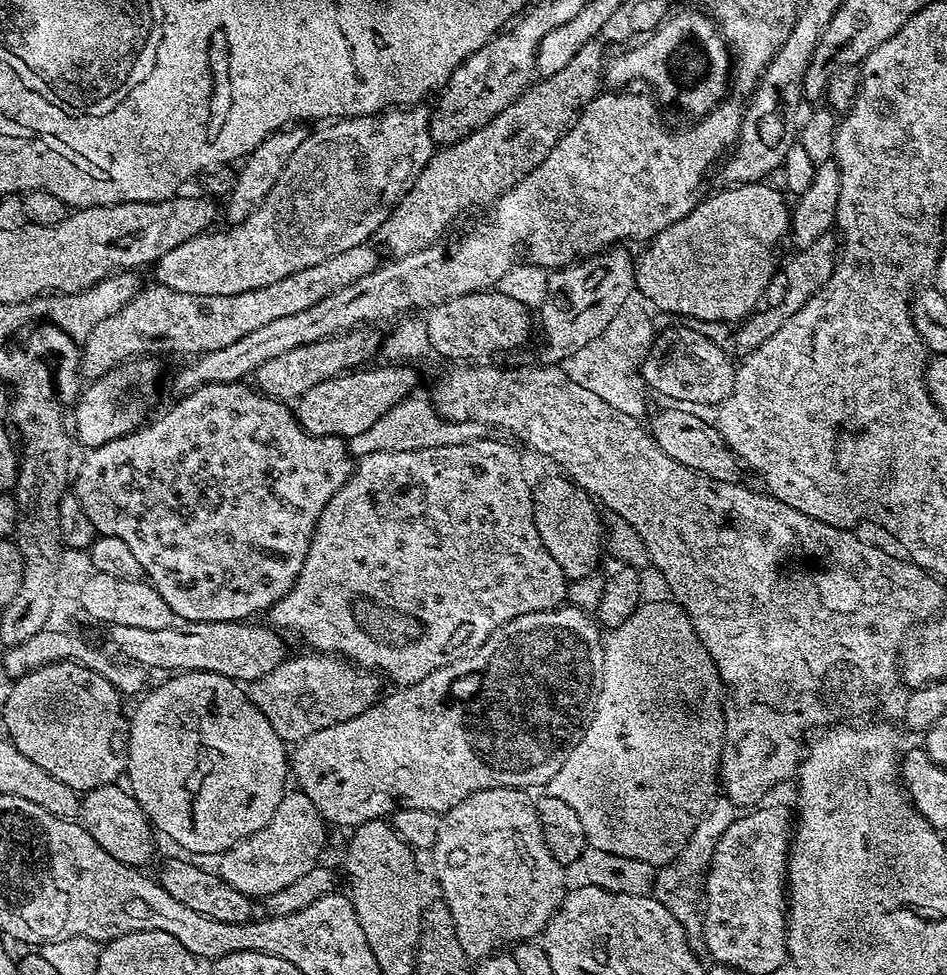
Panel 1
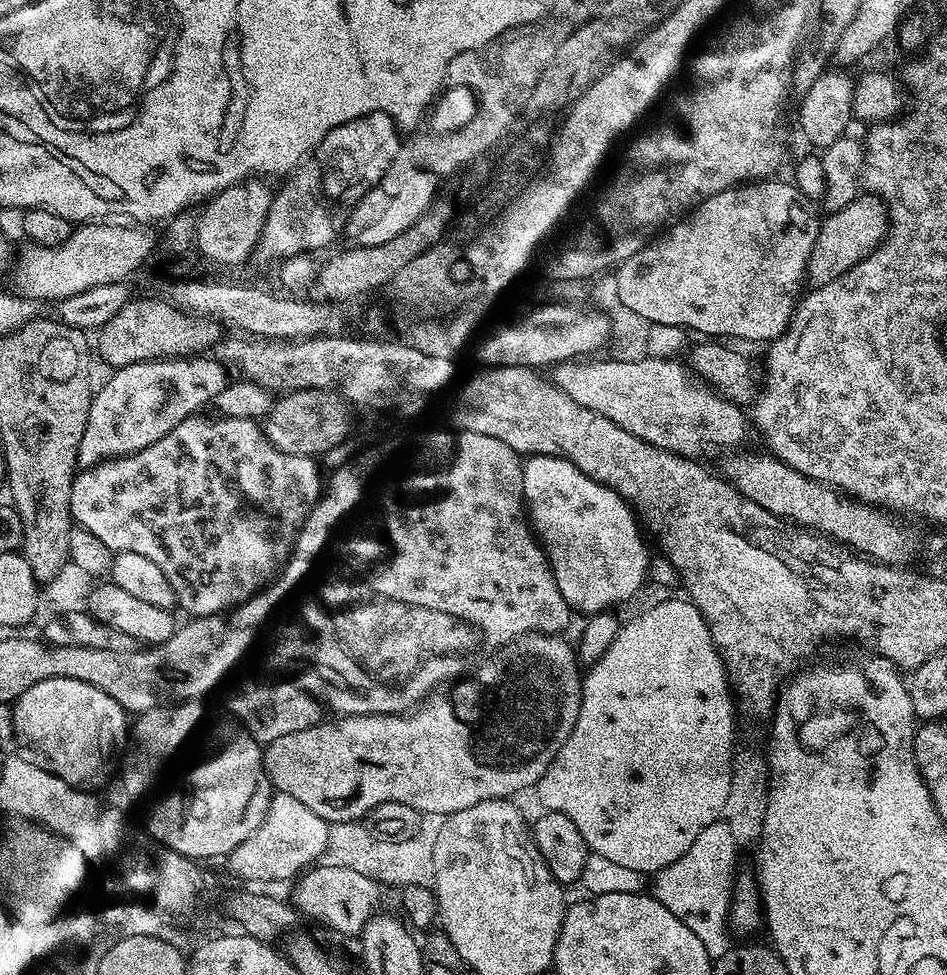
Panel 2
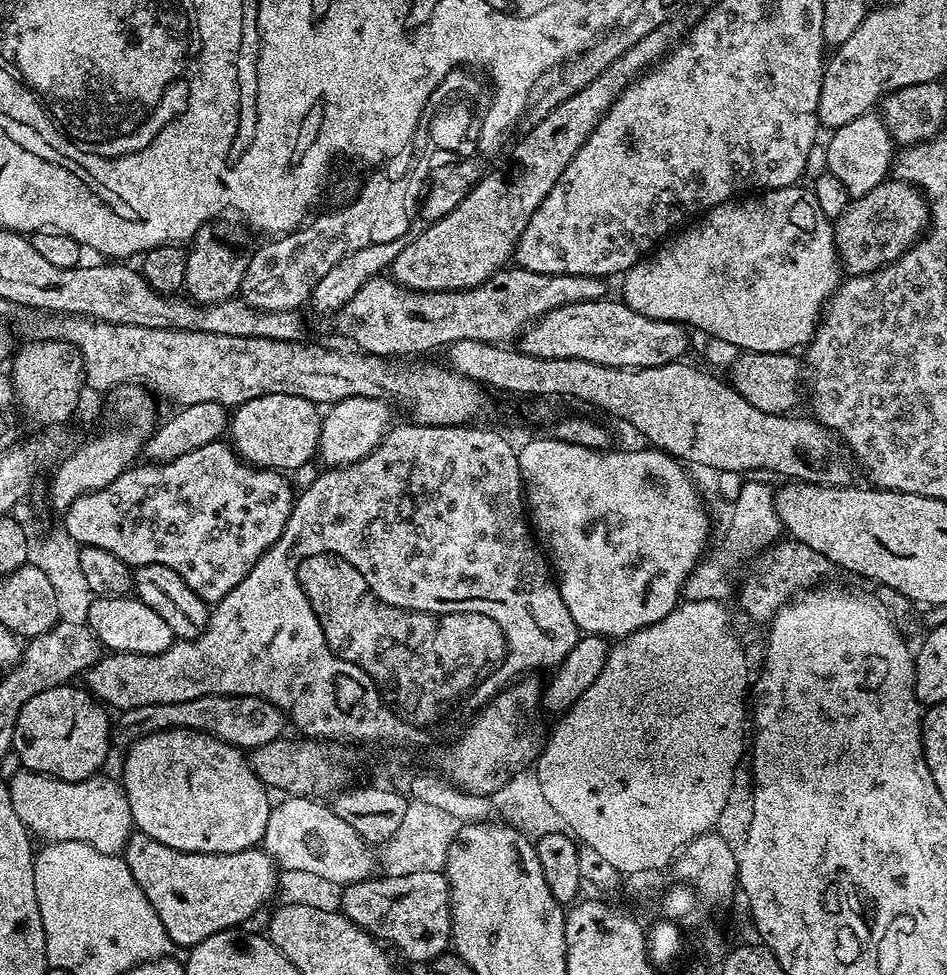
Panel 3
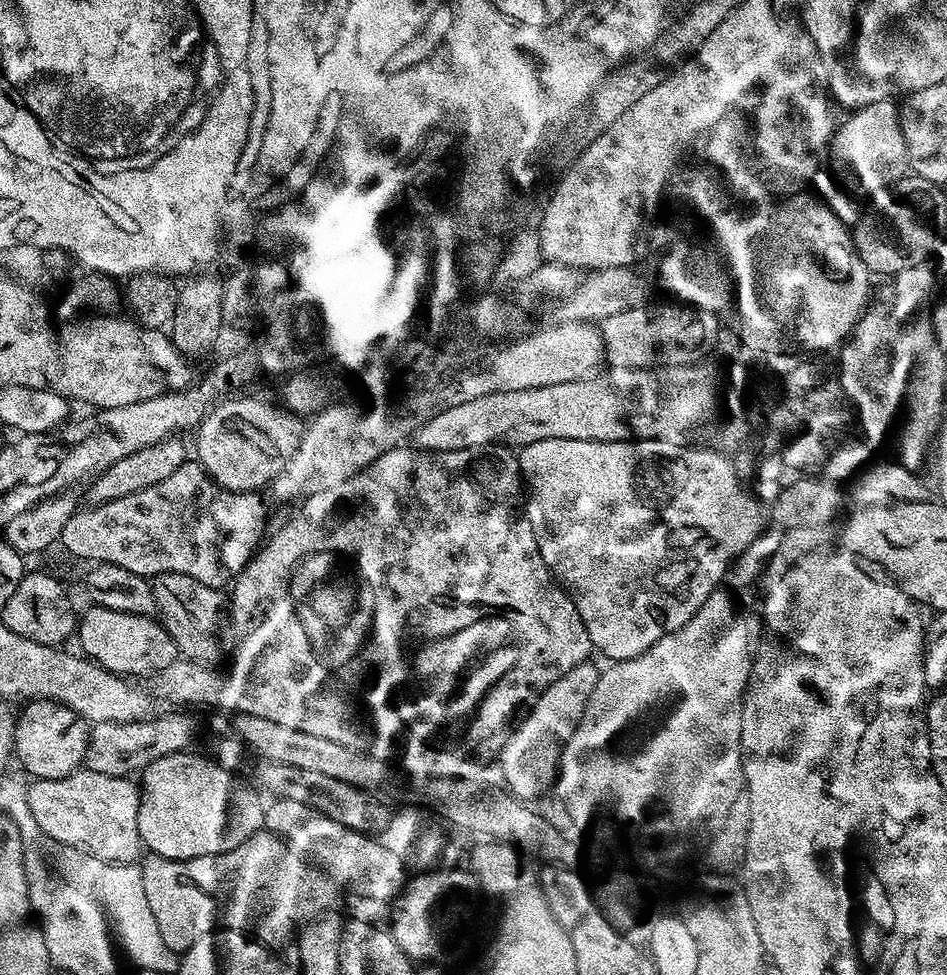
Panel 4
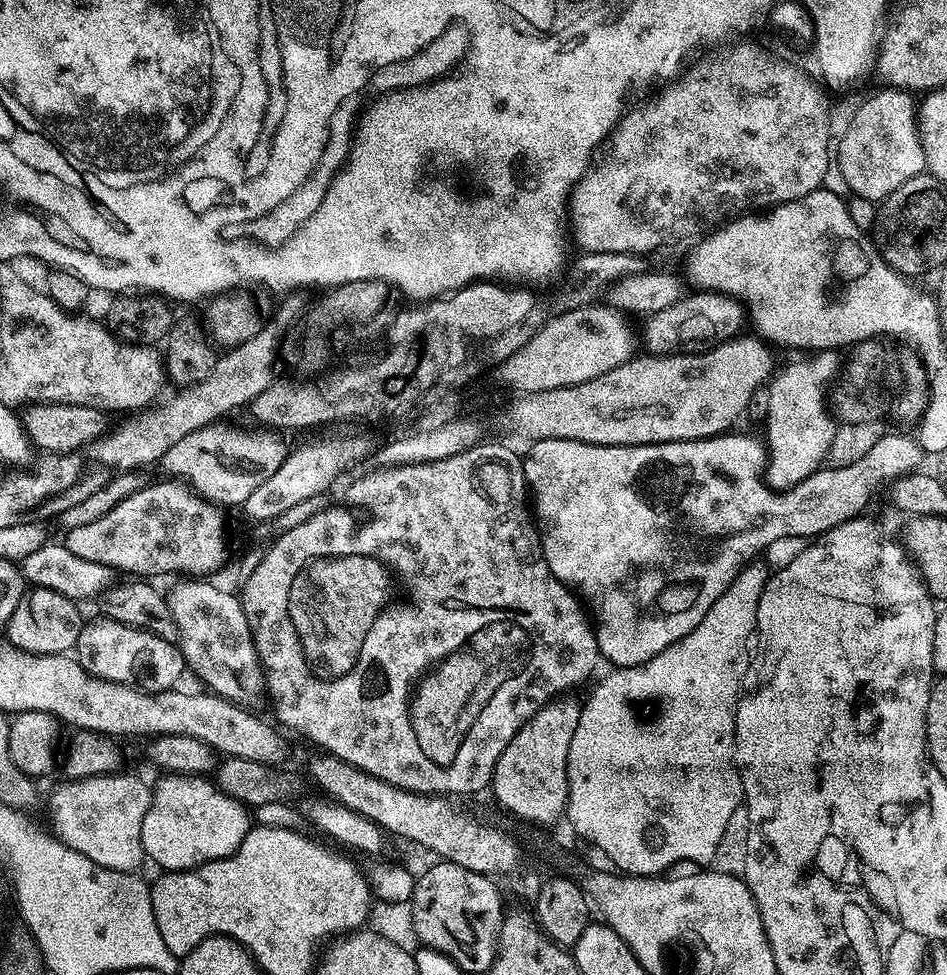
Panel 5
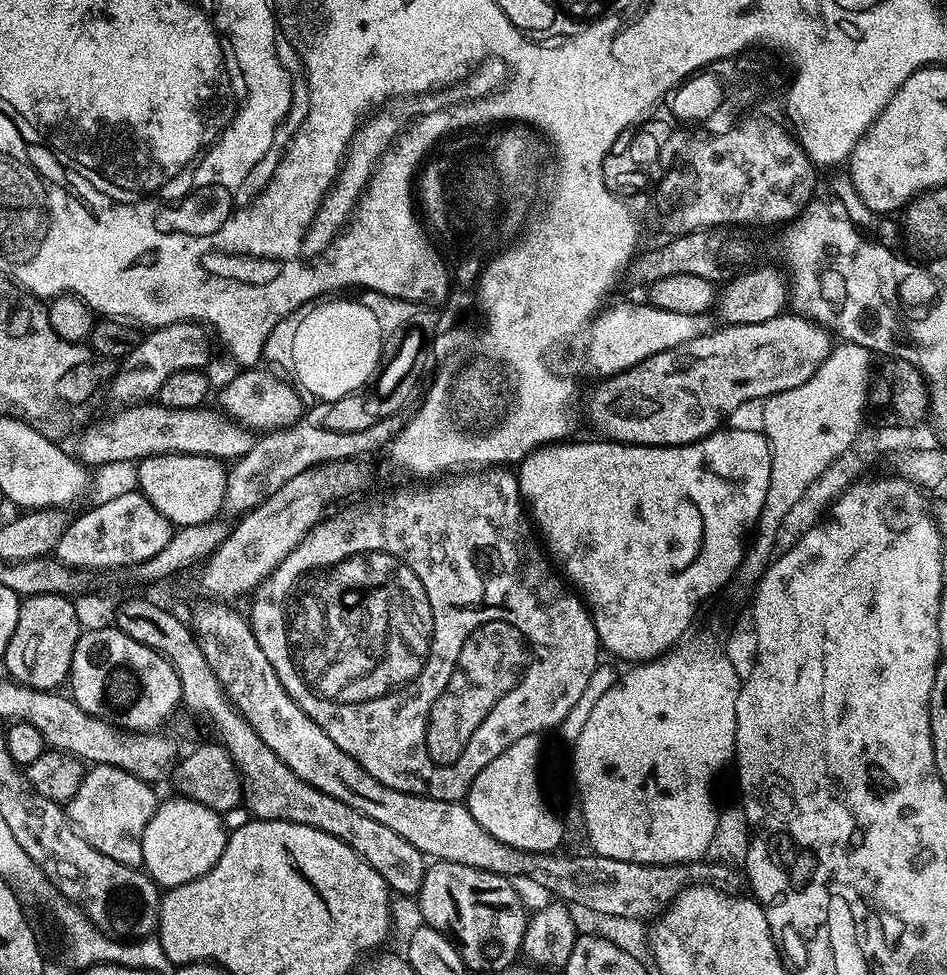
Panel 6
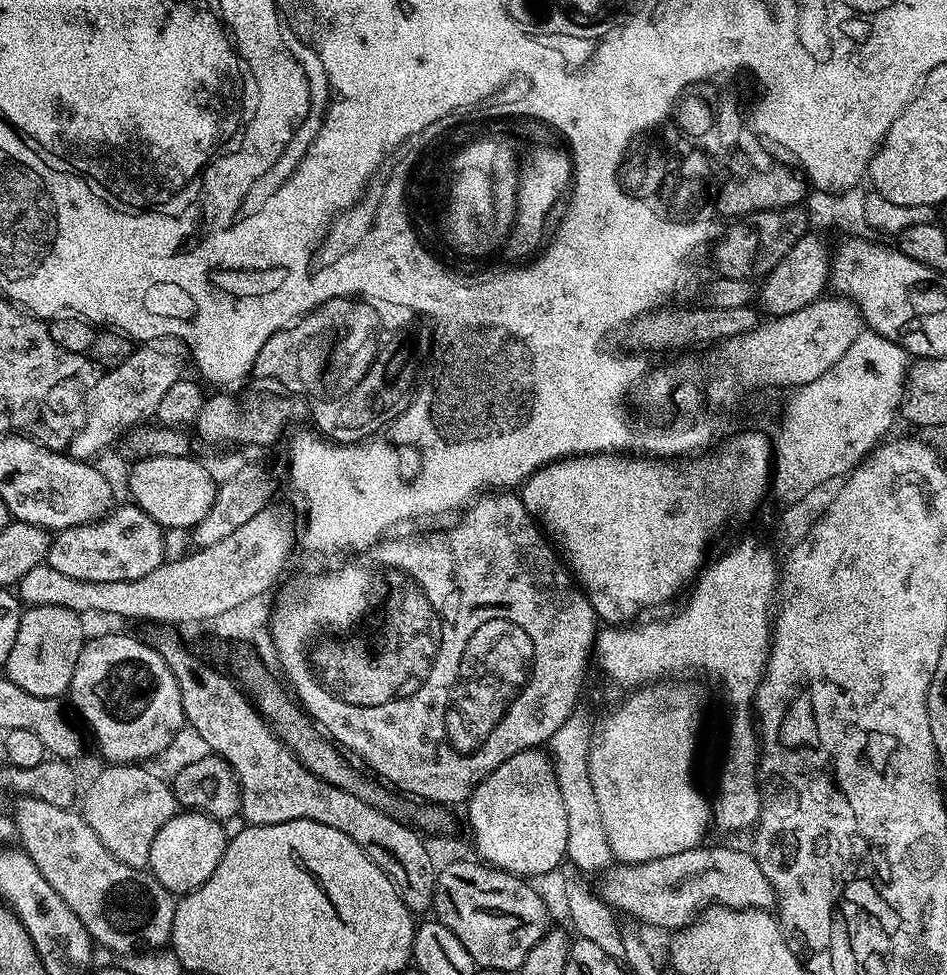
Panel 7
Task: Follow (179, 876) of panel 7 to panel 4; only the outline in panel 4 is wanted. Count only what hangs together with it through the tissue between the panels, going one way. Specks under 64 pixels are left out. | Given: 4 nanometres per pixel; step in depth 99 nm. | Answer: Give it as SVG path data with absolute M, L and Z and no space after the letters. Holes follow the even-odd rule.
M196 750L166 754L150 762L142 773L138 806L141 845L151 855L167 860L217 856L242 846L246 838L265 827L266 808L256 797L257 789L247 788L239 778L236 772L223 769L207 755L199 756Z

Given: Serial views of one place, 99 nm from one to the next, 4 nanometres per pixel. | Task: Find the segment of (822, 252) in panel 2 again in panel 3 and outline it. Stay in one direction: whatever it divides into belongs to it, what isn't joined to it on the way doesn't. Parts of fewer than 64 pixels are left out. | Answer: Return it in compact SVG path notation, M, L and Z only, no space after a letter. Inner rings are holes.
M899 178L883 180L870 194L855 197L846 206L846 210L834 222L836 229L836 251L840 254L840 263L848 276L865 276L874 270L893 264L906 250L911 248L924 235L930 223L930 209L923 192Z

